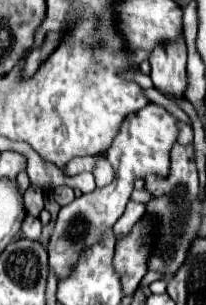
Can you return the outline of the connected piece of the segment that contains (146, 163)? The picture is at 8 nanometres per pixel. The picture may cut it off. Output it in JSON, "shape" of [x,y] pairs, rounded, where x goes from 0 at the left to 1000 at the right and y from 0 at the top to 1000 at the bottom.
{"shape":[[[714,338],[694,357],[607,384],[578,443],[549,456],[549,475],[519,489],[519,521],[563,567],[558,593],[519,613],[461,620],[451,633],[393,639],[354,666],[286,685],[267,757],[238,784],[238,862],[286,915],[325,908],[335,875],[383,843],[383,823],[481,790],[500,757],[558,738],[558,725],[597,705],[655,587],[704,587],[714,574],[782,574],[782,580],[820,574],[820,502],[869,436],[859,403],[869,390],[762,338]]]}

